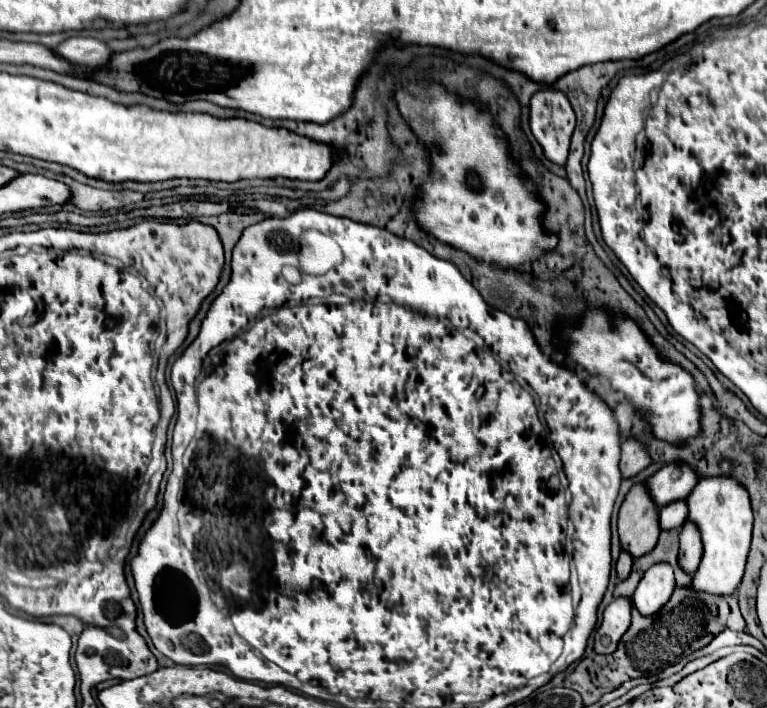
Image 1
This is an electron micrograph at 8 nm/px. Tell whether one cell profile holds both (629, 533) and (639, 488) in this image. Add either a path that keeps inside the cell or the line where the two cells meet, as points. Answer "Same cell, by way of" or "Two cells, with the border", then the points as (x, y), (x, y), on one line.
Same cell, by way of (638, 511)

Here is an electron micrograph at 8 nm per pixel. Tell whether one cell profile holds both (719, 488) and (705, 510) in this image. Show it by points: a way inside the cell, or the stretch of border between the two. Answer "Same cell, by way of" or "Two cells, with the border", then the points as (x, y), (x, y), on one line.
Same cell, by way of (710, 497)

